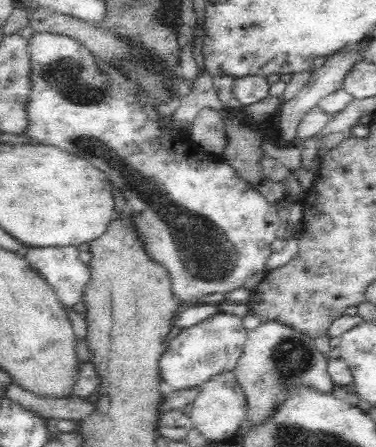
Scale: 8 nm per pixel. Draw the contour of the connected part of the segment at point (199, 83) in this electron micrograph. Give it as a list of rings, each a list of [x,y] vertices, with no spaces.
[[[204,71],[203,74],[197,76],[196,83],[193,84],[193,87],[179,97],[179,107],[173,116],[173,129],[177,128],[178,122],[183,119],[193,120],[197,111],[204,106],[211,106],[217,109],[222,108],[213,89],[211,78],[212,77]]]

